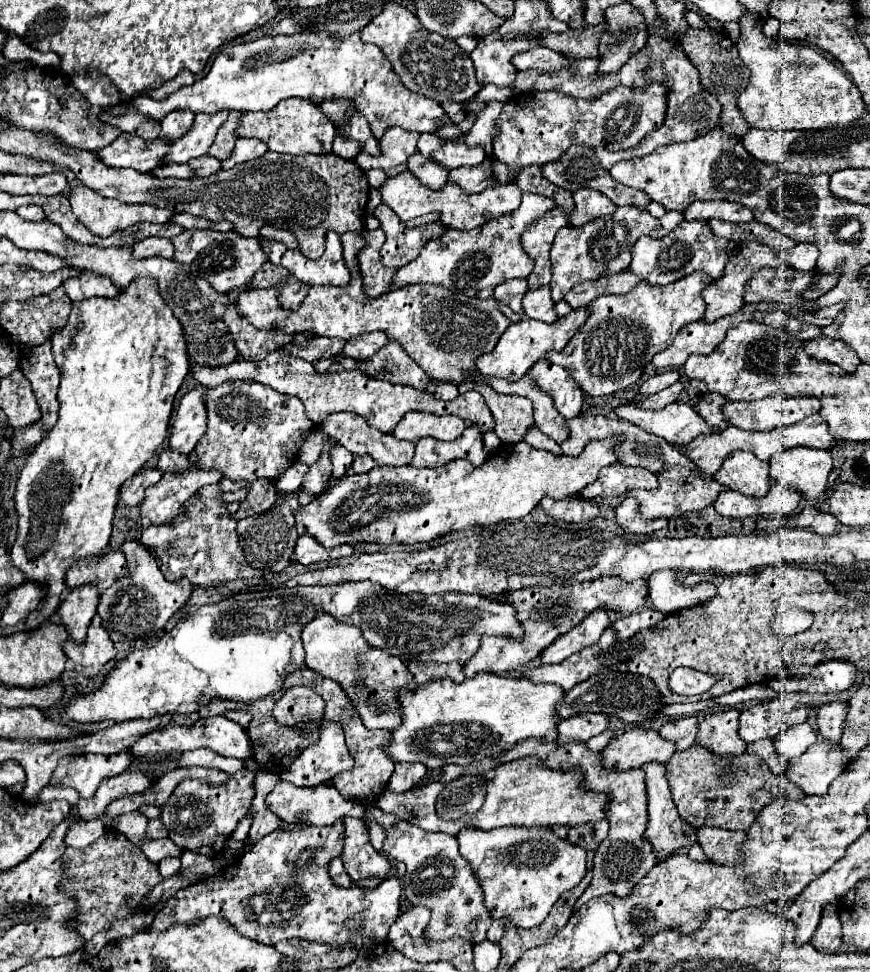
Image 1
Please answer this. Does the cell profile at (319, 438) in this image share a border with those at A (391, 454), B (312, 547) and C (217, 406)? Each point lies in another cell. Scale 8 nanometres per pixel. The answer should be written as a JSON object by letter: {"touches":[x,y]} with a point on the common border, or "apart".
{"A":{"touches":[325,433]},"B":"apart","C":{"touches":[303,442]}}

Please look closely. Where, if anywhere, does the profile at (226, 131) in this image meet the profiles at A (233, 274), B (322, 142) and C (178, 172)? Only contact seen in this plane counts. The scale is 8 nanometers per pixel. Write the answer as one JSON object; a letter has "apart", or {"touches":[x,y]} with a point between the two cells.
{"A":"apart","B":{"touches":[237,126]},"C":"apart"}

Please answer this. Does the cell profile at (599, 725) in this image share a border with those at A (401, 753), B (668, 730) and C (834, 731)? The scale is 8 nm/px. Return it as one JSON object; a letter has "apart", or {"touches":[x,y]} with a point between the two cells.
{"A":{"touches":[557,730]},"B":"apart","C":"apart"}

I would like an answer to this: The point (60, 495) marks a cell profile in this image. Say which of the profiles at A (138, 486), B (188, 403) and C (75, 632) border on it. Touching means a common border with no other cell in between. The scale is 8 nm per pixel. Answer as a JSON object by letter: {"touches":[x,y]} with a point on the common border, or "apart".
{"A":{"touches":[125,482]},"B":{"touches":[167,436]},"C":{"touches":[61,599]}}

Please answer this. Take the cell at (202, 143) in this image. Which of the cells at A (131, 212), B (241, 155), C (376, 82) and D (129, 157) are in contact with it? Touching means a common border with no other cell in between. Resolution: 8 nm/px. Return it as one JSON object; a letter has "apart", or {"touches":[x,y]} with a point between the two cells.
{"A":"apart","B":"apart","C":{"touches":[212,112]},"D":{"touches":[168,152]}}

